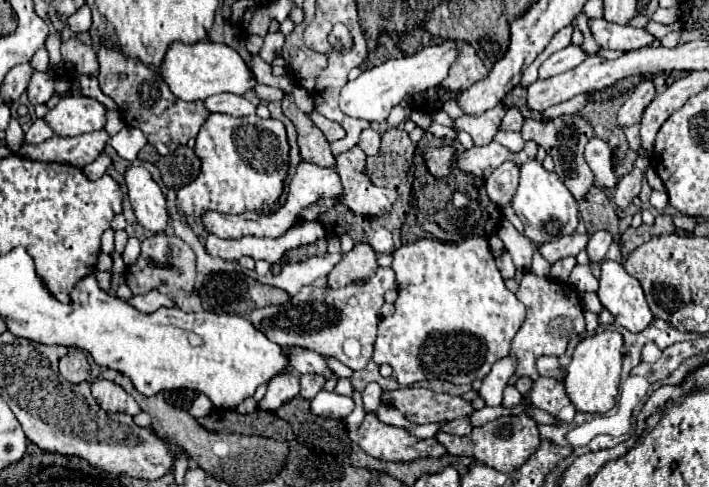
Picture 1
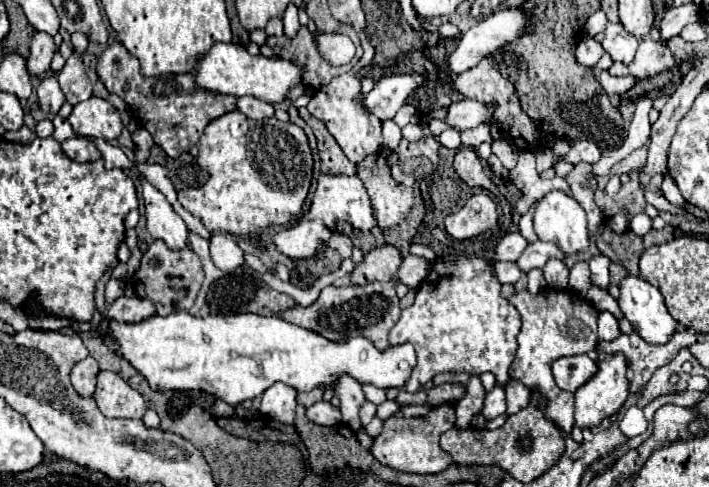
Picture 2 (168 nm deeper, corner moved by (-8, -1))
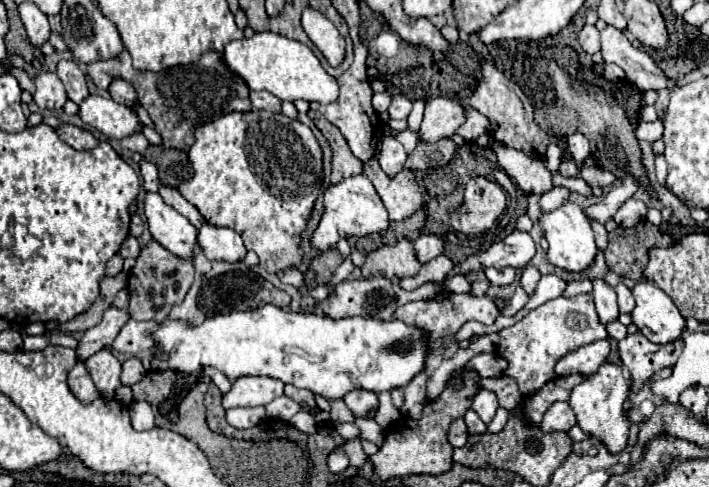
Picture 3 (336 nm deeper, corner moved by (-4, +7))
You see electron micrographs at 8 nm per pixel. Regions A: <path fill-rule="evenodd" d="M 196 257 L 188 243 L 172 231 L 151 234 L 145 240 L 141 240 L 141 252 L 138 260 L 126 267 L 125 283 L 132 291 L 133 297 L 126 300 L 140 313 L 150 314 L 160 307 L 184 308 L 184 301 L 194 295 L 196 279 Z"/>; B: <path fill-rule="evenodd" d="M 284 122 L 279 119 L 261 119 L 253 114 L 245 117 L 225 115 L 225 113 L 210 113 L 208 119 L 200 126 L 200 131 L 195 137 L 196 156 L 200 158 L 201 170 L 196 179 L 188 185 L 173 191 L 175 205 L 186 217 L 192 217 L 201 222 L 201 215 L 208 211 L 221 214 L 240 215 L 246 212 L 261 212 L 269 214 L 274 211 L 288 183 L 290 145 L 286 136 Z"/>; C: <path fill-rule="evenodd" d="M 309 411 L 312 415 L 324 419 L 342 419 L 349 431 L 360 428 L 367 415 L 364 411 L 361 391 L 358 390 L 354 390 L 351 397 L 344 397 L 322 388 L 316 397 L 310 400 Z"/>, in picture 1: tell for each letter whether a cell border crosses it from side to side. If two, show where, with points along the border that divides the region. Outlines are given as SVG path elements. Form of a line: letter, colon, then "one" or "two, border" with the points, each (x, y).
A: two, border (133, 296), (156, 289), (165, 294), (175, 305)
B: one
C: two, border (351, 396), (354, 401), (354, 407), (344, 419)

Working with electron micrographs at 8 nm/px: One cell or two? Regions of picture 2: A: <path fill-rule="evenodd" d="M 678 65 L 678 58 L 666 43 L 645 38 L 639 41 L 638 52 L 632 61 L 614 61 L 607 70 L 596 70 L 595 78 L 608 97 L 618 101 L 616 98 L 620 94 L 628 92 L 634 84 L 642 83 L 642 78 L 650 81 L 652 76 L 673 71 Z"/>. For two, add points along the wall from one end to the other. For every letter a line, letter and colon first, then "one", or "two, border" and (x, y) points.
A: two, border (606, 71), (615, 76), (631, 76), (639, 82)

